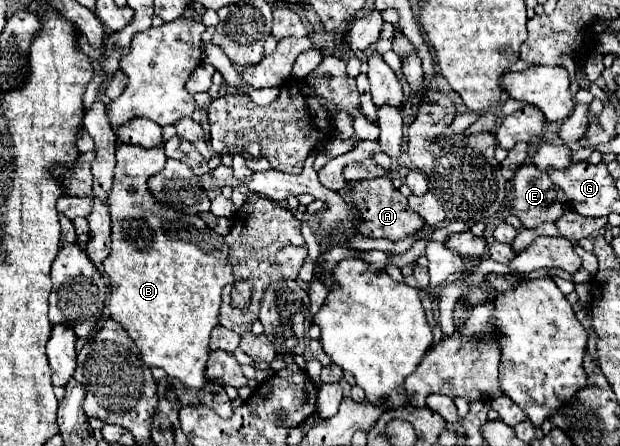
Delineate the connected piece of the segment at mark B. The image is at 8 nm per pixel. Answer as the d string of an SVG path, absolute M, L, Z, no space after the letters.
M116 145L114 185L108 197L112 215L112 249L104 259L104 273L110 279L110 317L118 321L136 341L142 361L148 367L160 367L168 377L182 381L190 389L200 389L206 383L204 369L210 355L210 333L220 325L220 295L222 287L234 283L232 265L228 261L228 243L212 231L198 215L164 209L148 193L146 181L162 171L166 163L164 145L156 149L138 149L138 145Z

